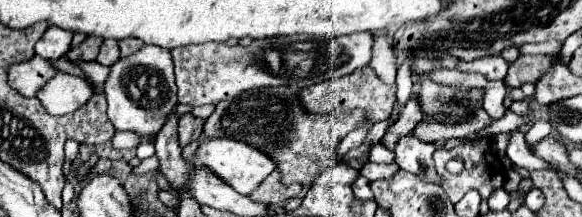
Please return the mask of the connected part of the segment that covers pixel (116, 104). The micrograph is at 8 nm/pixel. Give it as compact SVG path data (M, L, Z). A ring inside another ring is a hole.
M144 46L140 52L128 56L128 58L120 58L110 68L110 76L104 84L104 92L106 92L106 100L108 100L108 118L118 132L128 130L128 132L136 132L138 136L156 136L160 132L160 128L166 124L174 106L178 104L170 52L164 48L158 48L158 46ZM152 72L156 72L156 78L158 78L158 84L156 84L156 88L160 90L158 100L148 98L148 94L144 90L140 90L140 86L136 82L140 74L152 76Z

